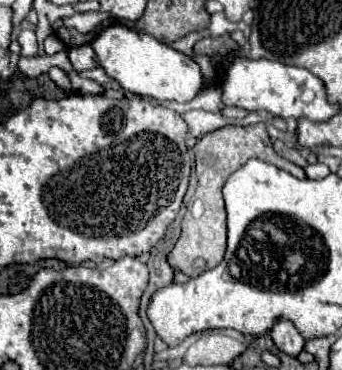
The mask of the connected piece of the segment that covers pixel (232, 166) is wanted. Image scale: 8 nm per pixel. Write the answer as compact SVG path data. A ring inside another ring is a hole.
M256 123L248 127L222 127L218 131L212 131L210 135L204 135L194 145L196 153L196 175L198 175L198 187L194 193L194 201L188 207L184 219L182 219L182 235L170 253L170 265L190 277L198 277L202 271L216 267L226 253L226 211L224 211L224 199L222 199L222 187L226 179L242 167L250 157L268 161L276 167L282 167L284 171L290 171L294 177L304 179L306 173L302 167L290 163L288 159L280 157L272 149L272 141L268 137L266 125Z

